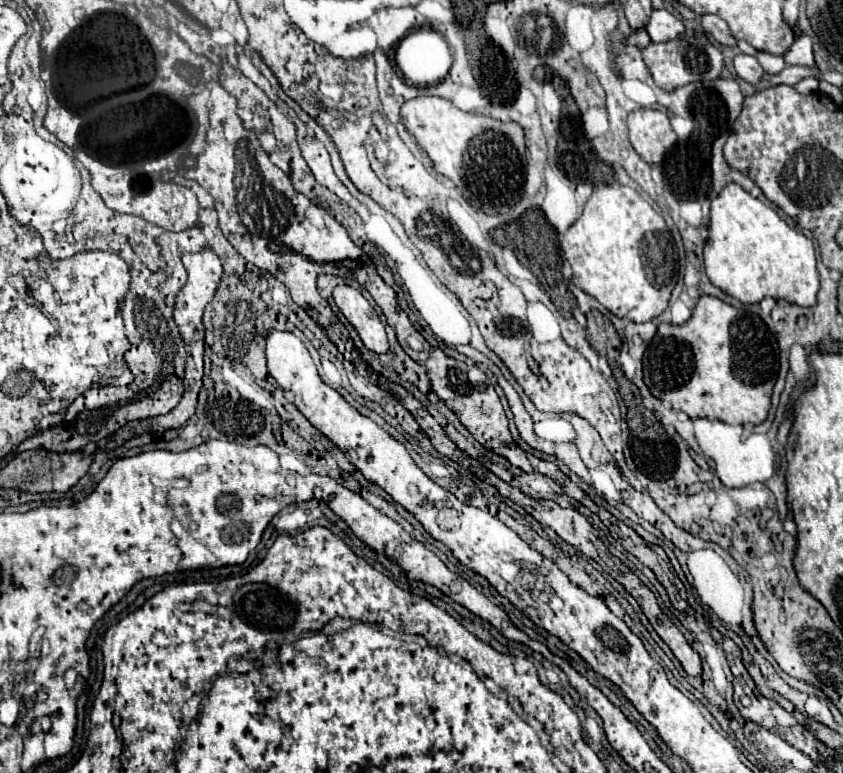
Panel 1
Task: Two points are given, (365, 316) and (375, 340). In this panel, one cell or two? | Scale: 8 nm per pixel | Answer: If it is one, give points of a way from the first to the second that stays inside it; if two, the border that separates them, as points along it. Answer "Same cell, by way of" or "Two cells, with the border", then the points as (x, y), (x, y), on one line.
Same cell, by way of (369, 329)

